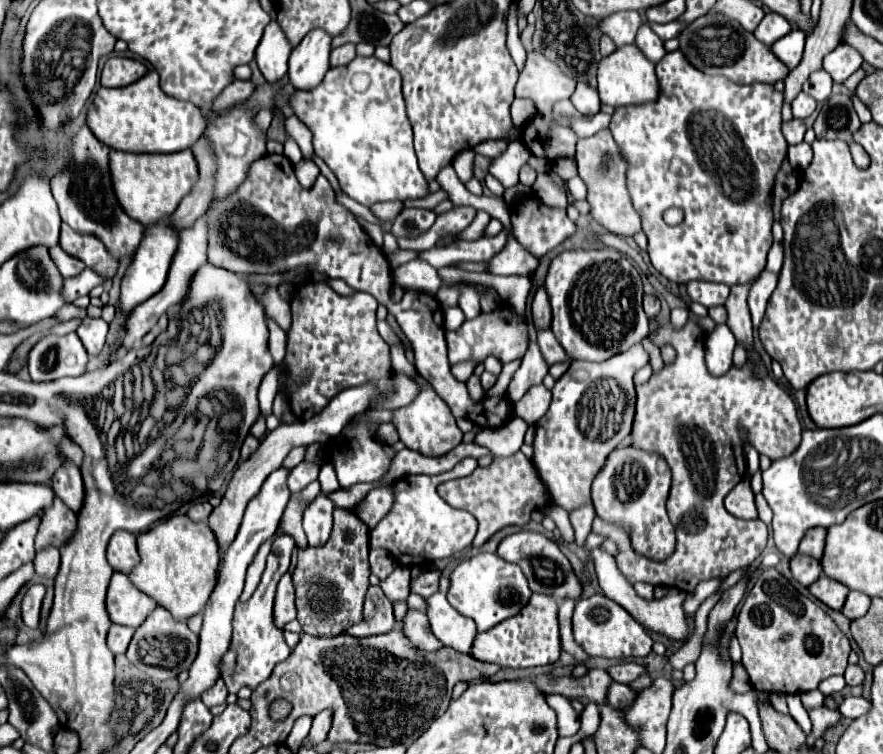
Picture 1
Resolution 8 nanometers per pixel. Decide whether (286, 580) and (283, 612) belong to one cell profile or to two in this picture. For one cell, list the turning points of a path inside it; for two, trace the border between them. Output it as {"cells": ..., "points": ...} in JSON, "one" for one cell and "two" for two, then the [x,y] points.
{"cells":"one","points":[[282,597]]}

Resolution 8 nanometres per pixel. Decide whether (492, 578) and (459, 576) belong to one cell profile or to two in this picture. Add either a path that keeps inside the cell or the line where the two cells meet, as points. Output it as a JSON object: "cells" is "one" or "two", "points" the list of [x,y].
{"cells":"one","points":[[476,582]]}

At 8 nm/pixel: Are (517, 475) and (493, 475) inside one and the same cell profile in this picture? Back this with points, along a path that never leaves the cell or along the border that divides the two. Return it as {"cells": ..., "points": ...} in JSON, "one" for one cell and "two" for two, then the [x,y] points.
{"cells":"one","points":[[505,477]]}

